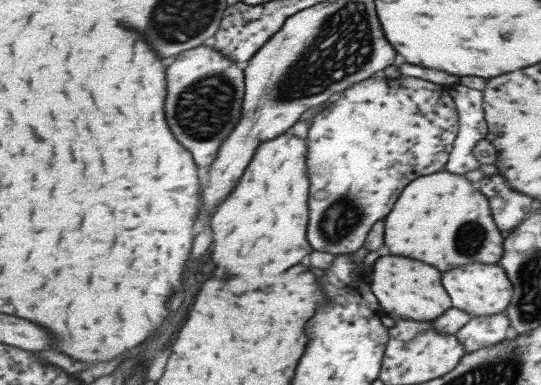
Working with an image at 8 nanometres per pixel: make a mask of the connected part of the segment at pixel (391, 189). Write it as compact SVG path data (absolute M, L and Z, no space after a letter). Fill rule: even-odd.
M417 78L397 80L363 80L343 92L343 96L315 114L307 128L307 180L309 180L309 222L307 242L317 252L347 254L365 244L365 236L373 222L389 214L395 198L405 184L419 176L439 172L451 154L457 136L455 102L445 92L447 86Z

